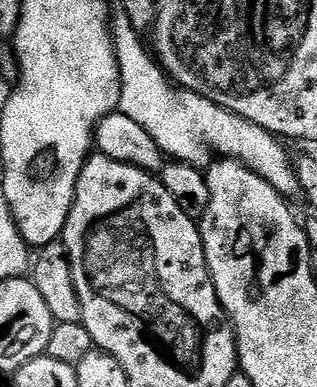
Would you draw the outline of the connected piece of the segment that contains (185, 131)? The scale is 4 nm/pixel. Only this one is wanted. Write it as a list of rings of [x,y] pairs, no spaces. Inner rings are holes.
[[[114,19],[111,31],[114,35],[113,49],[117,51],[117,65],[121,75],[119,110],[127,114],[127,118],[131,118],[138,126],[143,126],[143,130],[147,130],[147,134],[155,138],[166,157],[182,160],[185,164],[205,166],[216,154],[221,158],[238,160],[240,164],[259,174],[259,178],[269,182],[280,196],[293,198],[293,195],[301,192],[294,161],[291,156],[289,160],[288,154],[285,153],[286,145],[278,137],[255,126],[255,122],[247,122],[247,118],[229,112],[223,106],[199,94],[173,87],[151,55],[150,49],[146,45],[146,49],[141,45],[142,37],[129,20]]]

